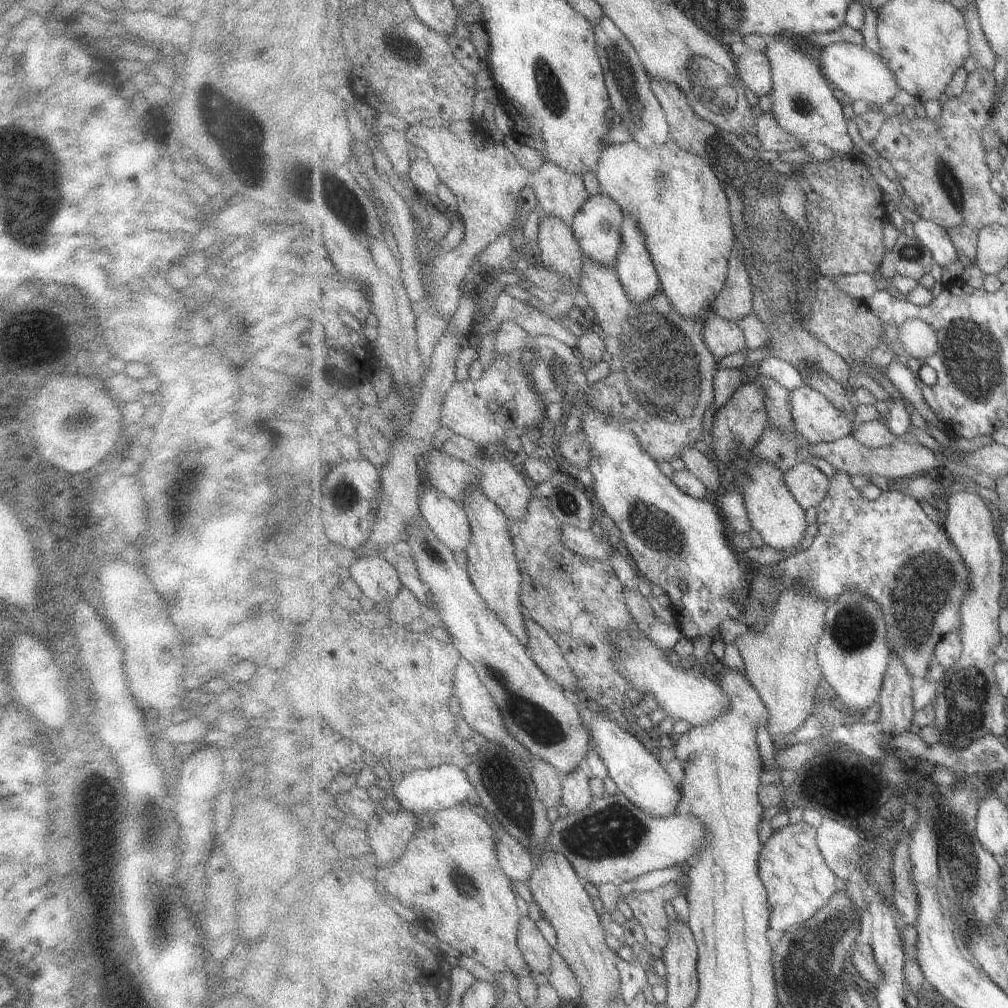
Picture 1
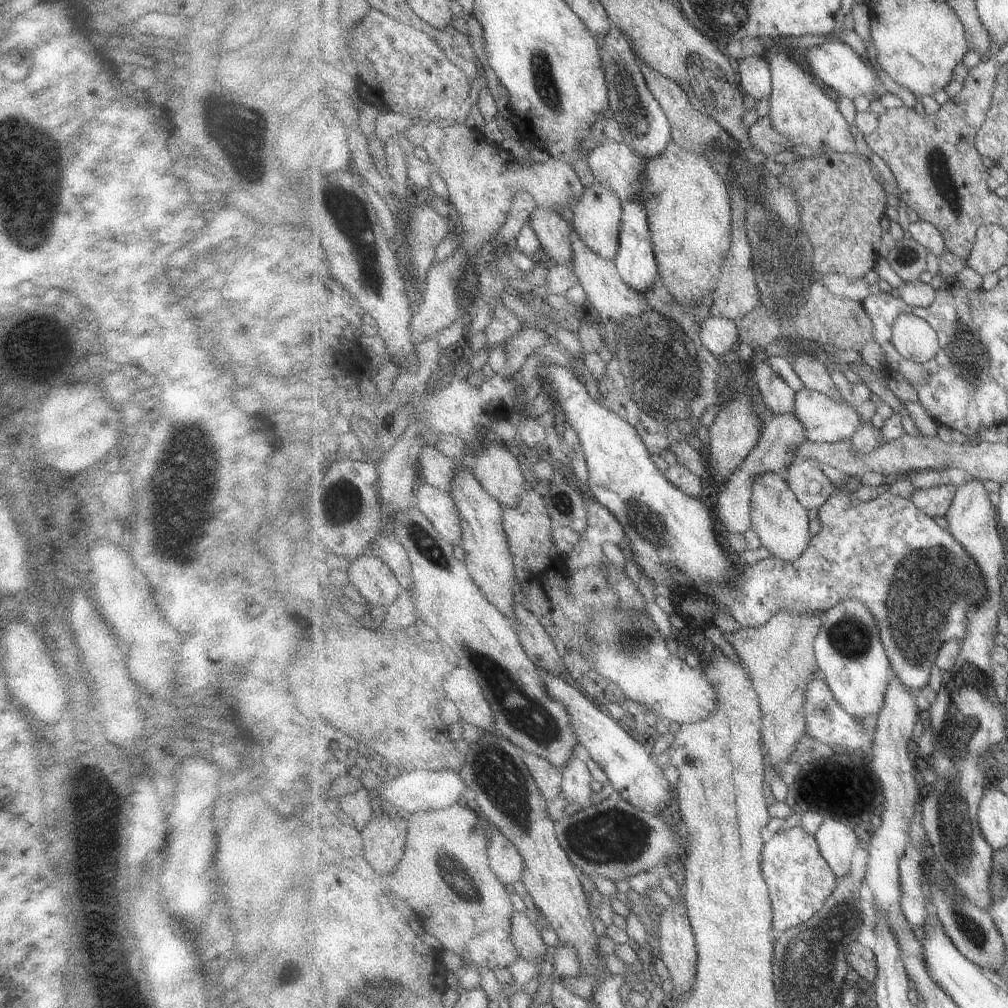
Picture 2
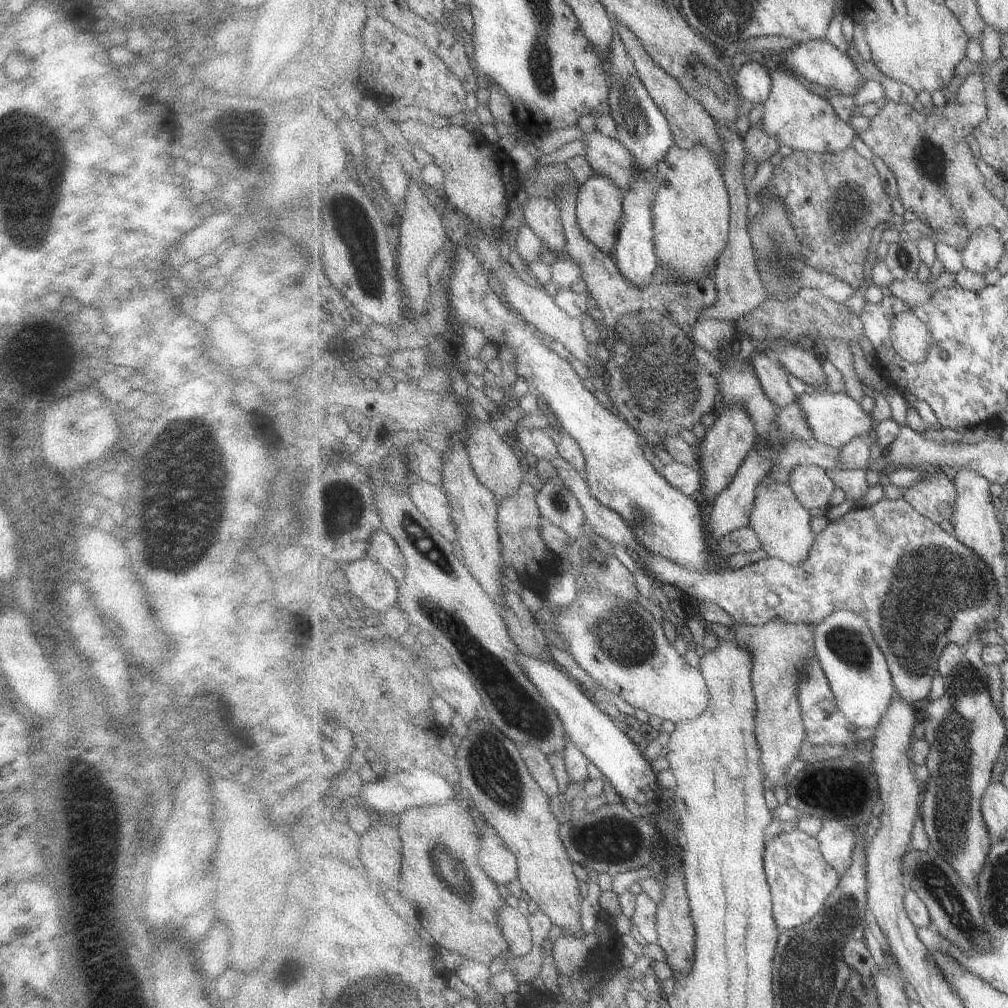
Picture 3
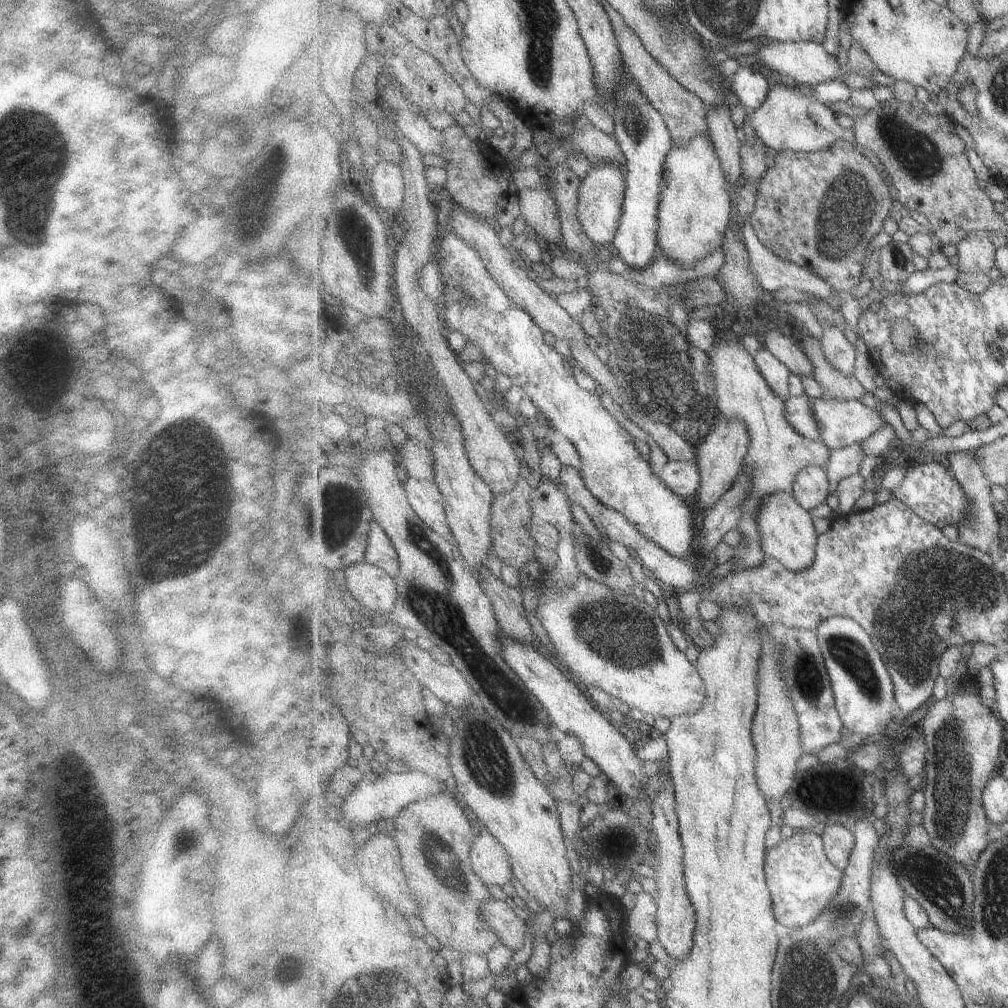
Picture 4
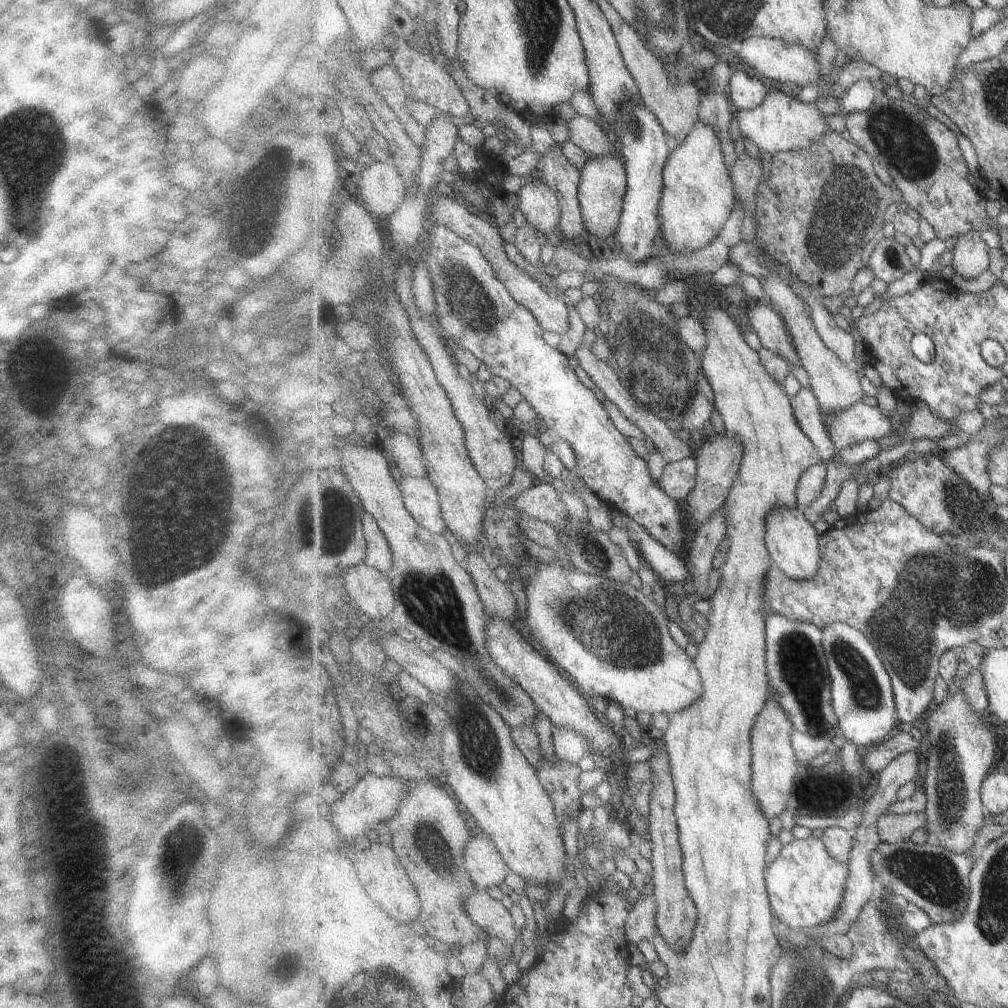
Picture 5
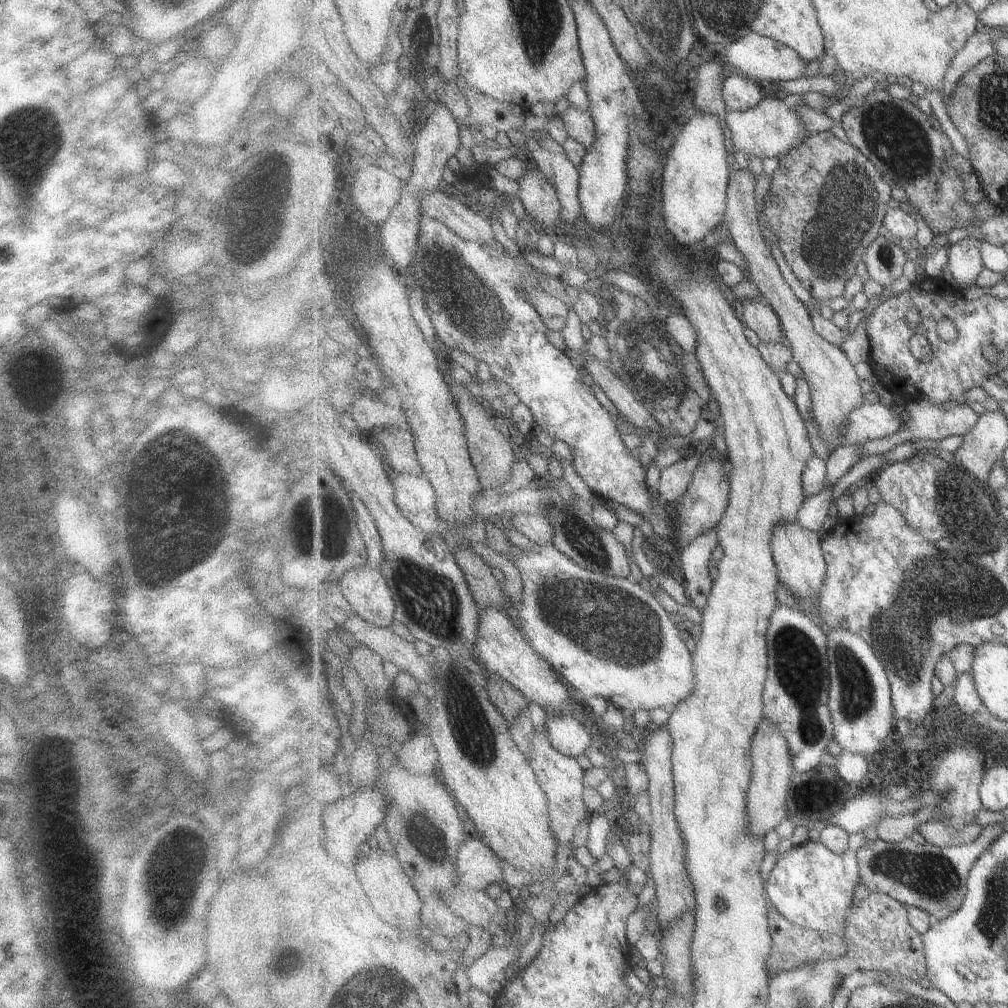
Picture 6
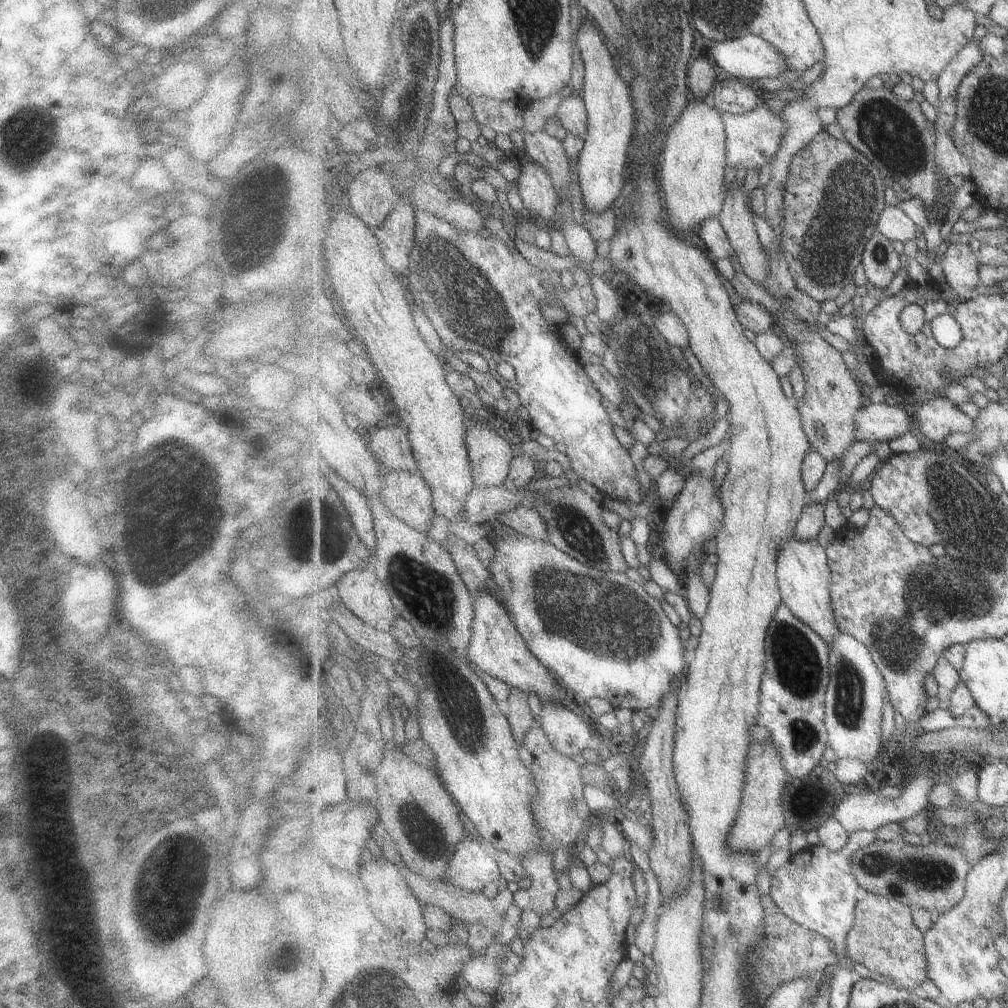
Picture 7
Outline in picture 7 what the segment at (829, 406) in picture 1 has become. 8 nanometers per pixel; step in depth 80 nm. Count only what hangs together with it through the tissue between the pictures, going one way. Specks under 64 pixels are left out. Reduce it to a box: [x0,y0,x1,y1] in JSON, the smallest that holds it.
[856,402,911,442]

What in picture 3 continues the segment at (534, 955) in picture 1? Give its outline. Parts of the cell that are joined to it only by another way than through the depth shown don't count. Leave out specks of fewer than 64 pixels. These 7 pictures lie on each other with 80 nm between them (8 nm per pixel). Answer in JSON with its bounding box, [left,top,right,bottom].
[498,904,534,957]

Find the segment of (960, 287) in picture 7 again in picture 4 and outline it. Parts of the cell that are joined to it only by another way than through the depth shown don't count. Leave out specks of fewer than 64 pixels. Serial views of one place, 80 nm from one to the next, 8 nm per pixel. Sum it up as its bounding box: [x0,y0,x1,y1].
[958,229,997,273]

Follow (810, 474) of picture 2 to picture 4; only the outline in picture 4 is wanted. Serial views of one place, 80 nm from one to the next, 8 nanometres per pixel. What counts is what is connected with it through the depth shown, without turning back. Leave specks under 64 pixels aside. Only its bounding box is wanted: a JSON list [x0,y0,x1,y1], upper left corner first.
[793,465,829,511]

